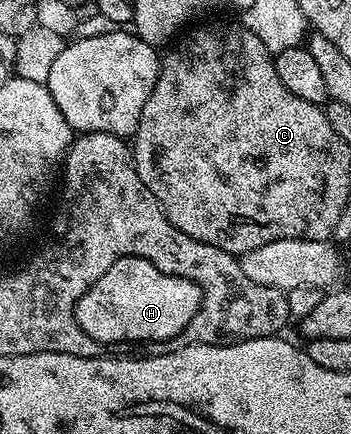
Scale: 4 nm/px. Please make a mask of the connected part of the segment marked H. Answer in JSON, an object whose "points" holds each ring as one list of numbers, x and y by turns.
{"points":[[126,255,121,257,94,283,79,299,75,306,81,329,98,343,159,343,162,339,176,339,182,336,183,330,197,317,203,304,203,291,193,281,169,273,161,273,157,265,147,259]]}

